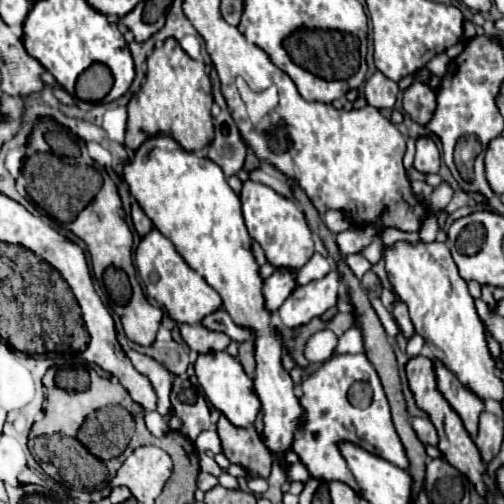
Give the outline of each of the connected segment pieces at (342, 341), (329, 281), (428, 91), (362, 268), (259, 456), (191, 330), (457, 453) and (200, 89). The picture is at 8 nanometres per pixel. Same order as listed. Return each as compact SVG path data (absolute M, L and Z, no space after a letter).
M352 326L338 338L338 346L334 350L336 354L358 354L364 352L364 340L362 340L362 330L358 326Z
M332 268L324 278L314 280L306 286L296 286L278 314L286 328L294 328L322 316L328 308L336 306L340 292L340 272Z
M418 72L414 74L414 82L402 92L402 106L406 114L420 126L426 126L436 110L436 90L418 80Z
M350 254L348 258L346 258L346 264L348 264L348 268L352 270L352 274L360 280L362 276L364 276L364 272L372 266L362 254Z
M224 414L218 420L218 436L222 440L224 456L232 464L240 464L250 476L268 478L272 468L270 452L266 450L262 438L256 434L254 426L236 428Z
M180 324L180 334L194 352L210 352L210 350L224 350L230 344L230 338L222 332L208 330L202 324Z
M426 356L410 358L408 364L406 364L406 376L408 376L408 386L410 386L412 394L414 394L416 406L418 406L420 410L424 410L424 412L430 416L432 424L434 424L436 430L438 430L438 436L440 436L440 444L438 444L438 448L440 448L442 456L444 456L454 468L462 470L462 474L466 474L466 478L470 478L470 482L474 482L476 490L484 496L486 488L484 488L482 476L484 476L484 472L486 472L486 466L484 466L484 462L482 462L482 458L480 458L478 448L474 446L472 438L468 436L466 428L462 426L460 416L452 410L452 406L450 406L450 404L446 402L446 398L440 394L440 390L438 390L438 386L436 386L434 362L432 362L430 358L426 358Z
M168 38L160 48L148 56L146 82L128 102L128 128L126 128L126 148L136 150L146 136L168 134L180 142L184 150L198 152L208 146L214 138L214 124L210 116L212 108L212 84L204 70L204 64L192 60L178 44L178 40Z

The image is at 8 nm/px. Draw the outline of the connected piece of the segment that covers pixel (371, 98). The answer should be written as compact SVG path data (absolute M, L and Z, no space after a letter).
M382 72L372 74L372 78L366 82L366 100L374 108L392 108L398 98L398 84L388 80Z

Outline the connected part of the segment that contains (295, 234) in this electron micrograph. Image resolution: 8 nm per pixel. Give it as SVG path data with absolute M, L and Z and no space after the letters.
M248 180L242 184L240 202L242 202L248 234L262 246L268 262L274 268L300 270L314 256L314 242L312 242L310 228L306 224L302 210L298 210L294 200L280 196L278 192L274 192L264 184Z

